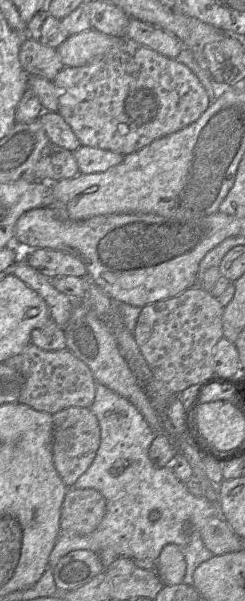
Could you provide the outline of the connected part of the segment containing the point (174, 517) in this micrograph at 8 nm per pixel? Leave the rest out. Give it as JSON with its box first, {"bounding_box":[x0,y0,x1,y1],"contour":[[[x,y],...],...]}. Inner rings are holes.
{"bounding_box":[48,382,219,575],"contour":[[[96,382],[95,397],[90,410],[100,425],[100,444],[91,465],[70,488],[93,488],[99,491],[106,500],[106,511],[97,528],[88,535],[80,536],[60,531],[48,558],[48,567],[53,568],[60,558],[73,550],[90,550],[98,554],[103,548],[112,548],[119,558],[149,558],[156,565],[162,548],[168,544],[176,544],[186,561],[185,575],[190,575],[197,561],[208,560],[214,556],[204,545],[201,529],[210,518],[219,514],[217,505],[205,496],[191,494],[185,483],[176,477],[170,465],[158,467],[151,461],[148,455],[149,447],[157,433],[129,400]],[[153,511],[160,515],[157,520],[150,518]]]}

